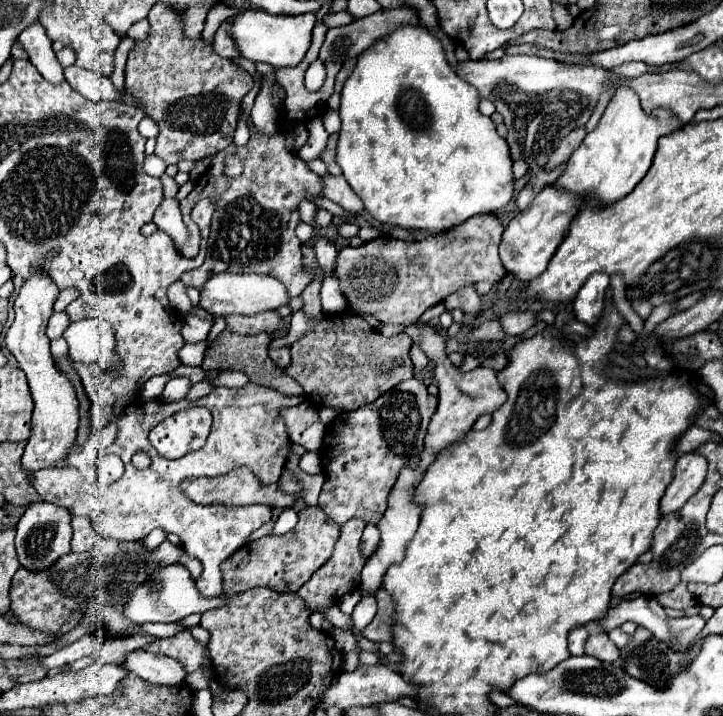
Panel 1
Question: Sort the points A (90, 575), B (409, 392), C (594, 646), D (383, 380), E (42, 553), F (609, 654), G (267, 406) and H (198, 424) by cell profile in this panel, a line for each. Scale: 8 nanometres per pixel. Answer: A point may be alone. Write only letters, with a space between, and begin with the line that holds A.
A
B
C F
D
E
G
H

